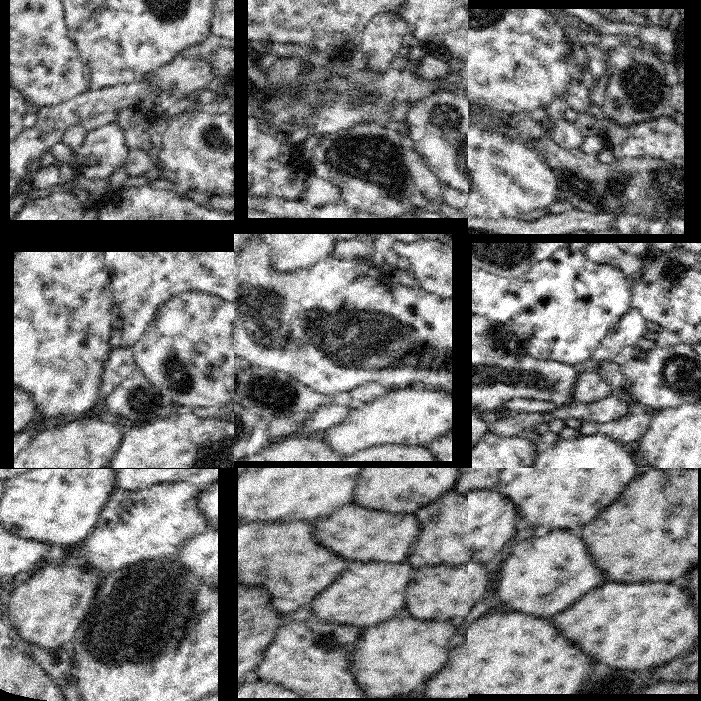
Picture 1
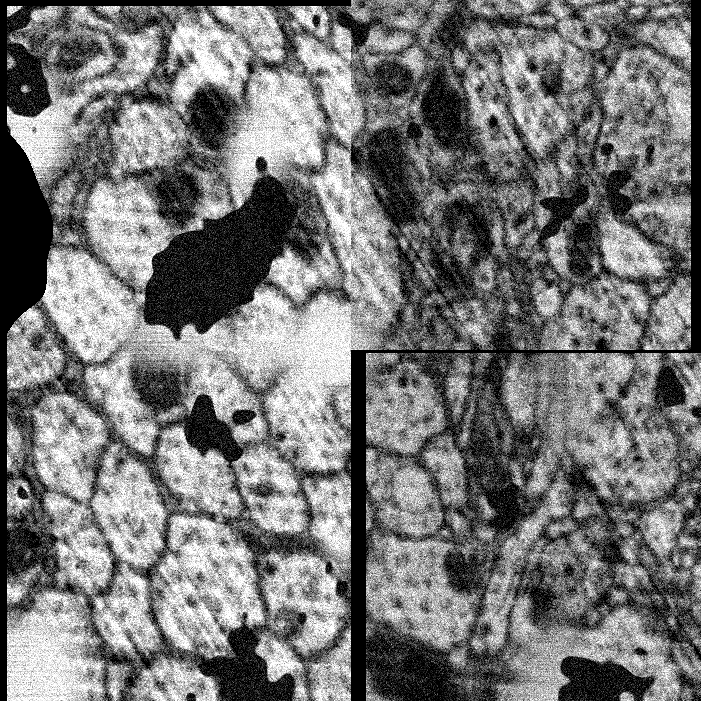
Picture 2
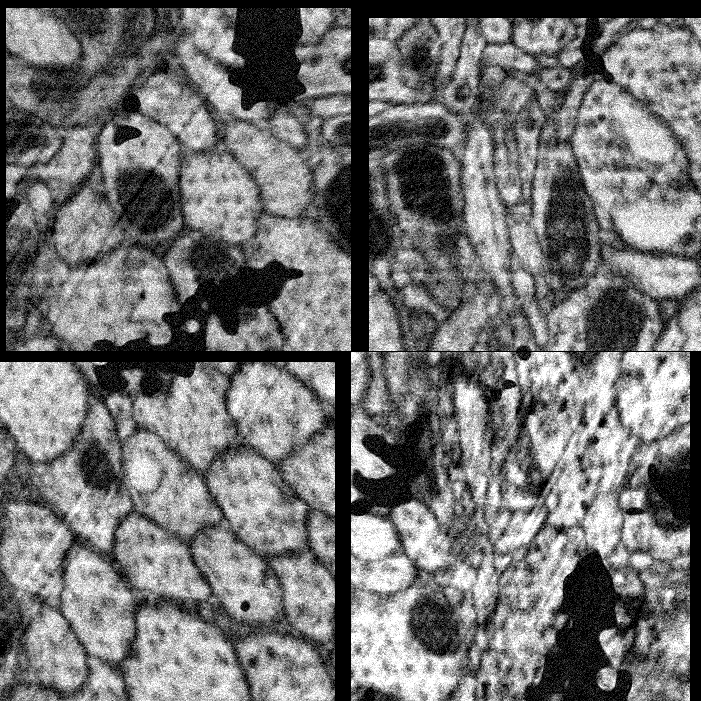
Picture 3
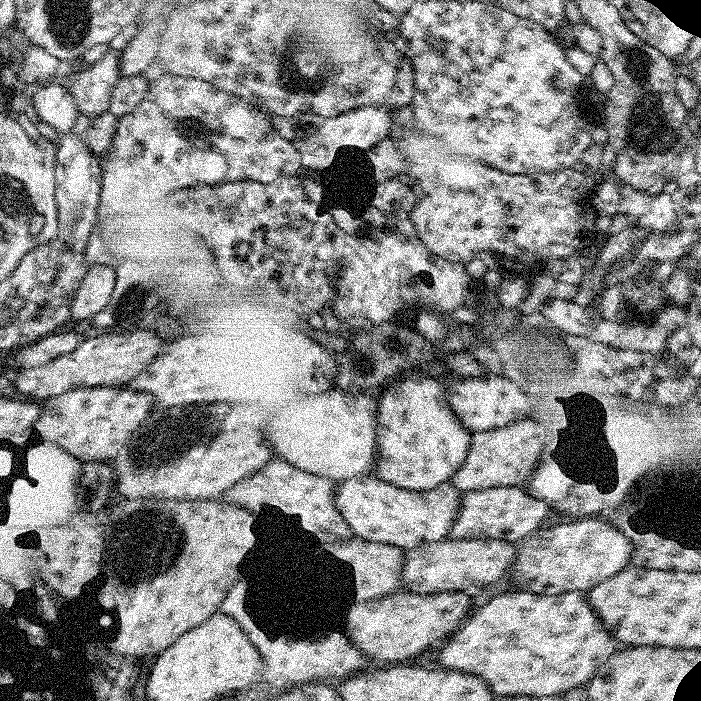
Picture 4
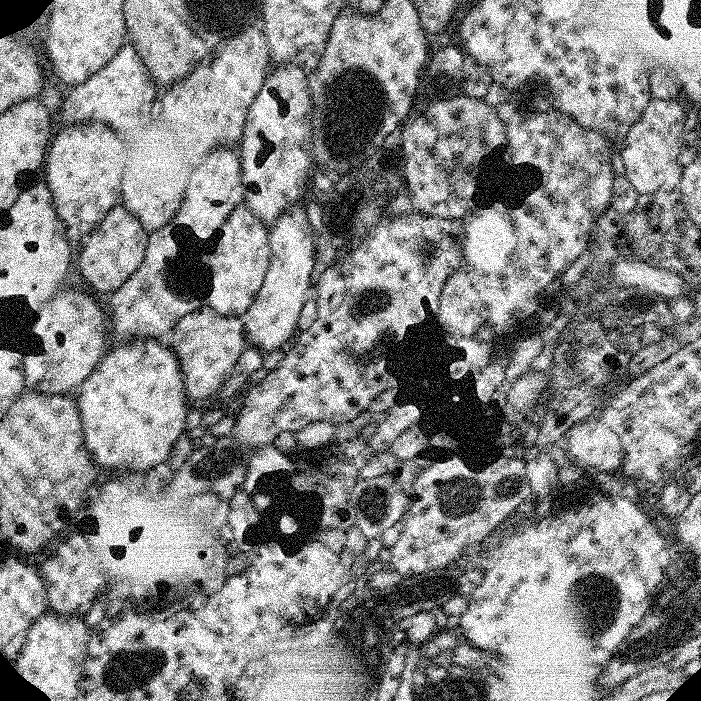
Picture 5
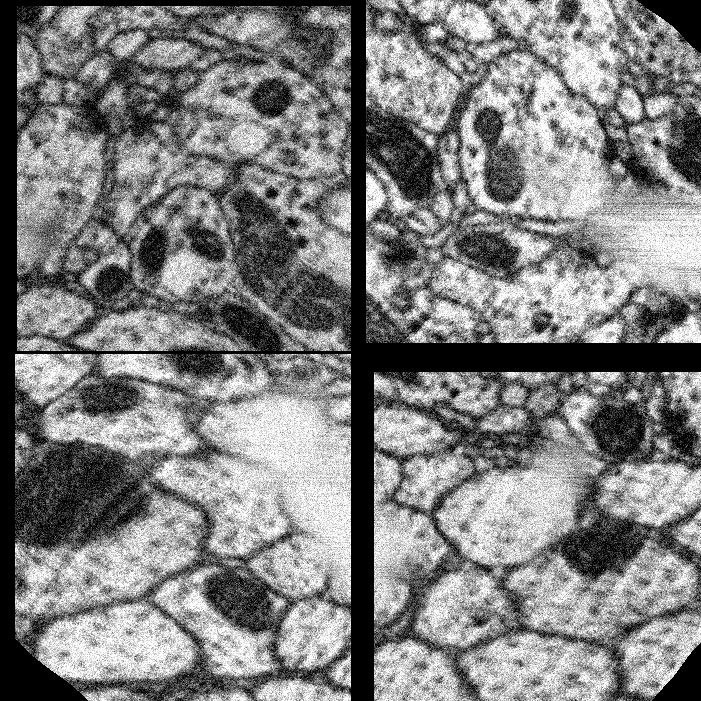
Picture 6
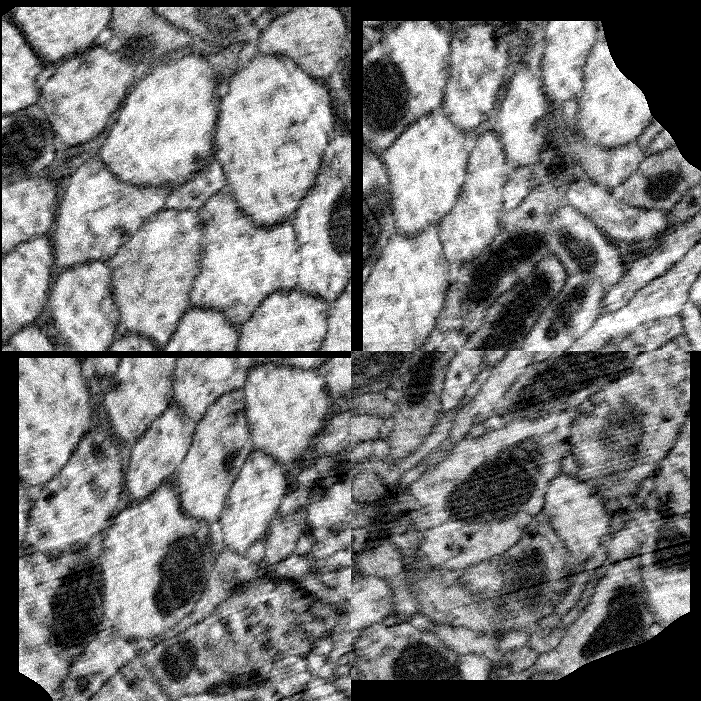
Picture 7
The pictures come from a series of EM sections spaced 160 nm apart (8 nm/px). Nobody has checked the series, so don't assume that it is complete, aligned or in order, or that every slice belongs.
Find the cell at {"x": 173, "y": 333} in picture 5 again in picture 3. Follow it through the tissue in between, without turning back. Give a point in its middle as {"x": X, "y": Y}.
{"x": 366, "y": 546}

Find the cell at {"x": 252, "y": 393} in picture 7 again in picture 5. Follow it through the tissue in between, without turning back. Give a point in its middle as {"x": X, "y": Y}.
{"x": 241, "y": 256}

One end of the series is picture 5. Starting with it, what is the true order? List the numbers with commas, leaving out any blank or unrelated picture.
5, 1, 6, 4, 2, 3, 7

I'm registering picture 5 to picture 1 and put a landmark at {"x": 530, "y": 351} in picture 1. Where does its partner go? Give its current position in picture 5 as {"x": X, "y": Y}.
{"x": 285, "y": 453}

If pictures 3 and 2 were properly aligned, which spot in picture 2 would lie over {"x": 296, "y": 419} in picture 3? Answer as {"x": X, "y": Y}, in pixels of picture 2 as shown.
{"x": 381, "y": 363}

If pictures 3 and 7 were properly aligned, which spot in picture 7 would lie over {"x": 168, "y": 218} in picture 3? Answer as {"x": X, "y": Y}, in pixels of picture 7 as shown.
{"x": 380, "y": 116}

